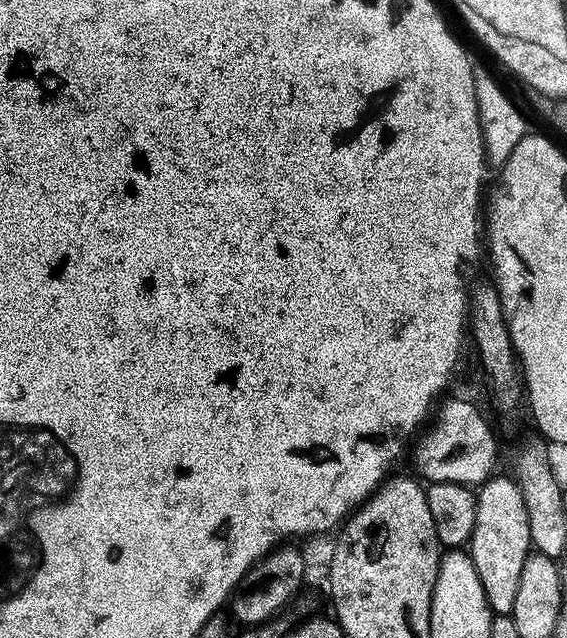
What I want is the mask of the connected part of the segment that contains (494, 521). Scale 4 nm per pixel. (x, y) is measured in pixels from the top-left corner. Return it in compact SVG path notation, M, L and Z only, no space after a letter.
M494 478L480 488L477 497L477 524L471 544L473 564L479 573L479 579L483 581L483 587L487 593L489 607L494 616L512 616L515 609L515 601L519 598L519 581L523 581L523 565L527 565L529 556L534 550L531 521L528 520L528 511L524 505L524 495L520 487L512 478Z

